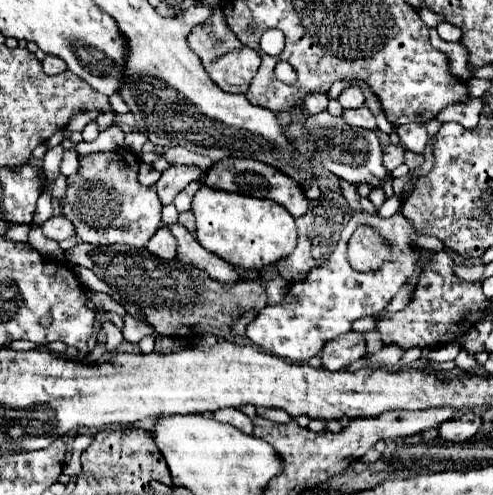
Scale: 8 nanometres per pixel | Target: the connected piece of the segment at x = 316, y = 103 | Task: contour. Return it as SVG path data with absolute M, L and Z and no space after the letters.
M309 95L309 99L305 101L305 111L315 115L315 113L321 113L327 109L327 95Z

